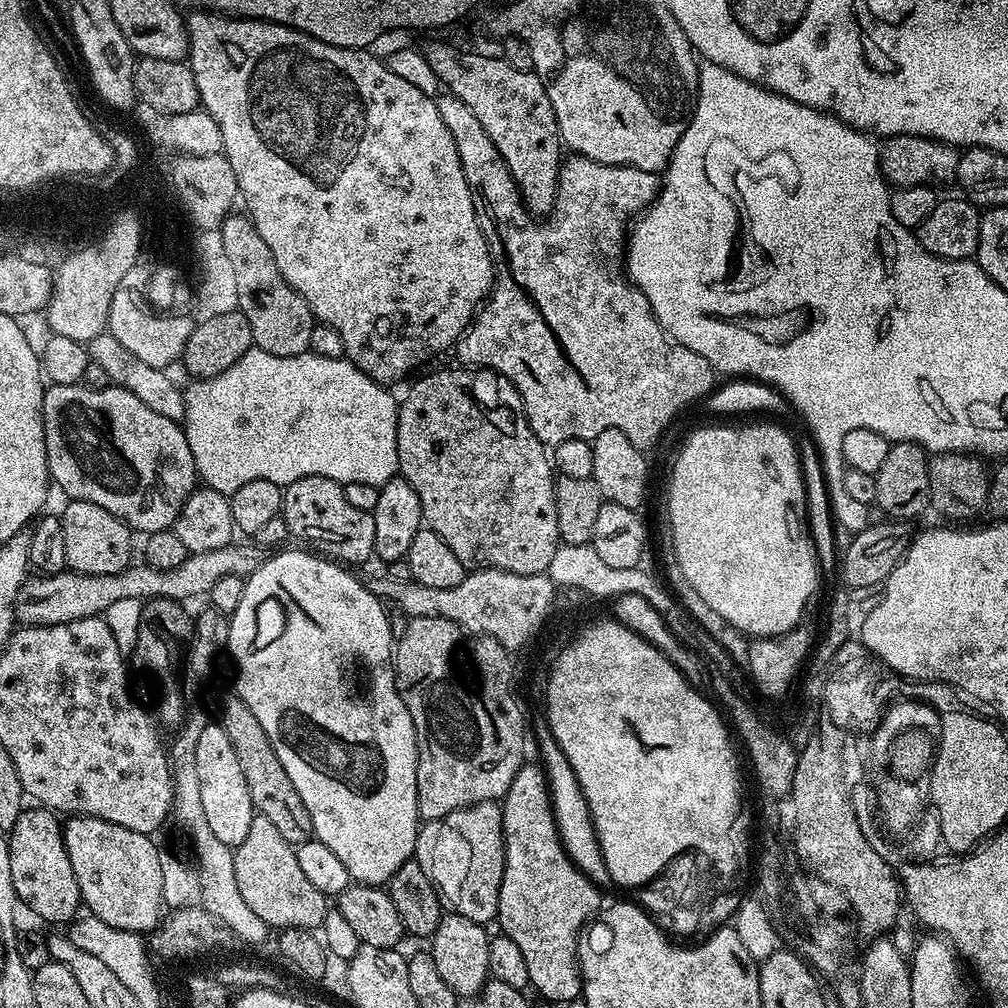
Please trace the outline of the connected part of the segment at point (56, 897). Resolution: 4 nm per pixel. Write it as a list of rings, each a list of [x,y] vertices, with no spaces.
[[[25,807],[24,813],[7,833],[10,871],[17,897],[26,902],[30,910],[40,914],[49,924],[64,924],[77,919],[82,901],[78,890],[78,878],[74,878],[74,866],[70,866],[70,854],[66,854],[62,820],[51,808]]]

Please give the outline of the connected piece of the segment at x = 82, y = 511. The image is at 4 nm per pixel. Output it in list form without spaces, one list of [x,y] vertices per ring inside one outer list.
[[[69,499],[64,512],[59,513],[62,530],[66,533],[66,565],[73,572],[87,576],[118,574],[133,563],[132,536],[133,529],[122,523],[110,510],[94,506],[94,502]]]

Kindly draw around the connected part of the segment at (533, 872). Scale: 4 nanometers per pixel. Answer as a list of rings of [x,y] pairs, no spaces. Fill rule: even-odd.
[[[539,763],[521,764],[510,790],[502,801],[504,813],[504,873],[498,894],[499,931],[511,938],[522,950],[526,958],[526,970],[530,970],[530,985],[537,988],[548,1000],[556,1004],[579,1001],[582,996],[580,961],[578,953],[582,933],[586,925],[601,911],[601,889],[597,888],[583,872],[576,869],[576,863],[569,858],[560,841],[560,831],[556,829],[556,819],[552,813],[552,796],[548,792],[548,780]]]

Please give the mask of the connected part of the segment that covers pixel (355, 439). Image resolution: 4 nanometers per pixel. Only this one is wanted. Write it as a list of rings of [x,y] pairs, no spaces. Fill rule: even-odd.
[[[253,346],[246,354],[242,354],[242,358],[238,358],[238,362],[234,362],[234,366],[230,366],[226,370],[222,370],[220,374],[214,374],[205,380],[193,379],[191,383],[189,388],[183,389],[184,419],[182,427],[186,434],[186,442],[190,442],[190,454],[194,454],[196,475],[209,488],[231,494],[234,490],[238,490],[238,486],[246,486],[246,482],[265,480],[287,486],[298,482],[298,478],[310,478],[311,476],[330,478],[342,485],[350,482],[370,482],[379,486],[388,480],[393,480],[400,471],[397,397],[392,397],[388,393],[391,391],[385,385],[379,384],[378,381],[366,374],[362,374],[362,370],[358,370],[358,366],[354,366],[347,358],[317,356],[311,350],[303,352],[301,356],[282,358],[278,354],[266,354],[266,350]]]

